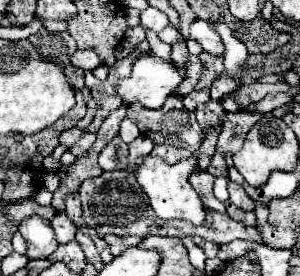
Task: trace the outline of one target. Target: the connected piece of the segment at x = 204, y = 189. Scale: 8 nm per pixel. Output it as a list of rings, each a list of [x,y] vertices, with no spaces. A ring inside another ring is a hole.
[[[196,171],[190,176],[189,182],[199,194],[205,207],[220,213],[225,213],[225,205],[217,200],[213,193],[215,179],[216,178],[207,171]]]

